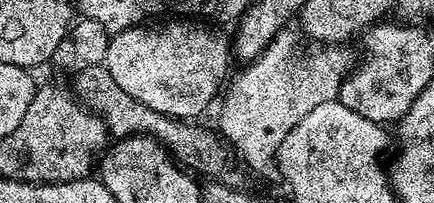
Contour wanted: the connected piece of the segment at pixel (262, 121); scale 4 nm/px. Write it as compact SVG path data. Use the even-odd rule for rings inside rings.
M283 28L256 60L229 81L217 122L220 134L231 144L251 172L279 183L283 176L276 154L286 136L323 102L330 102L339 93L342 80L352 71L356 57L341 45L318 46L308 56L298 56L298 38Z

